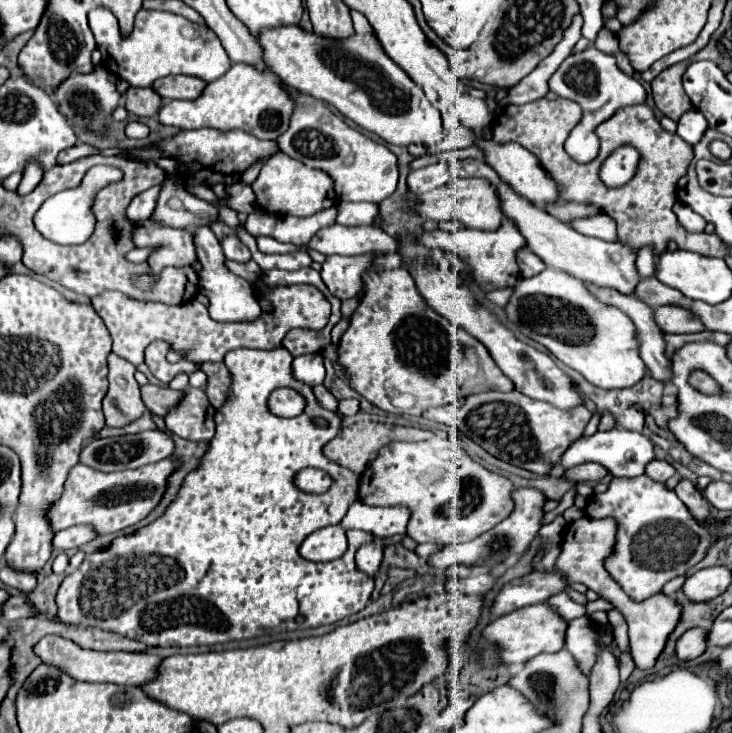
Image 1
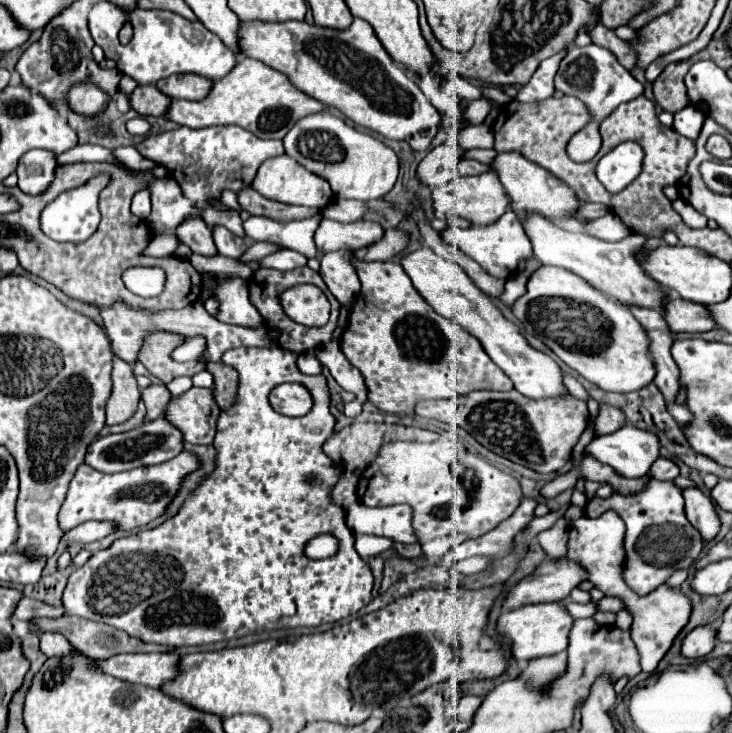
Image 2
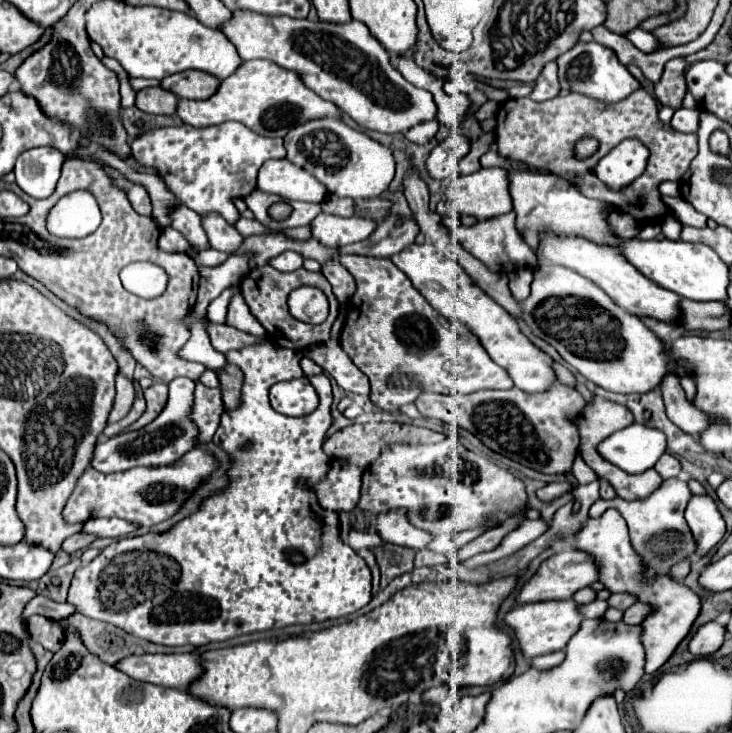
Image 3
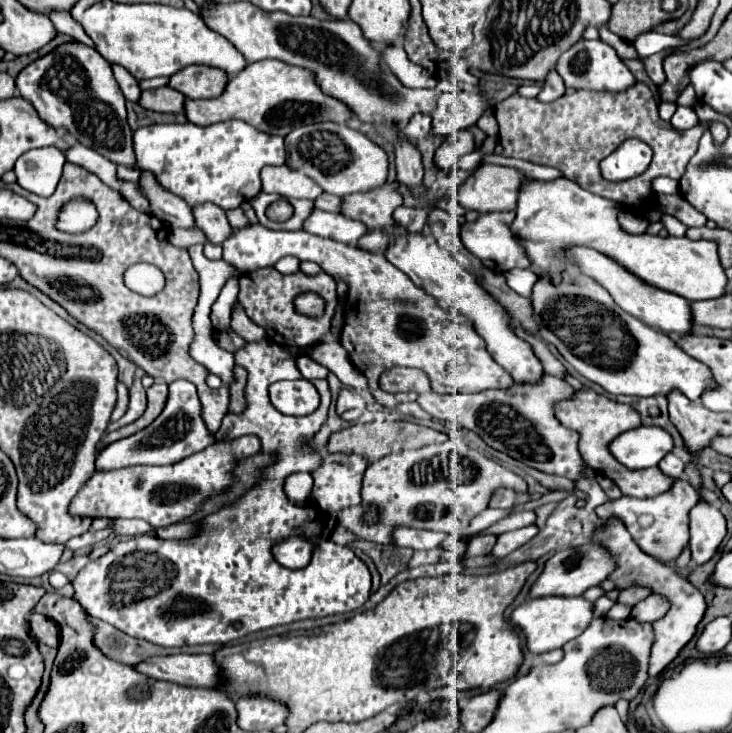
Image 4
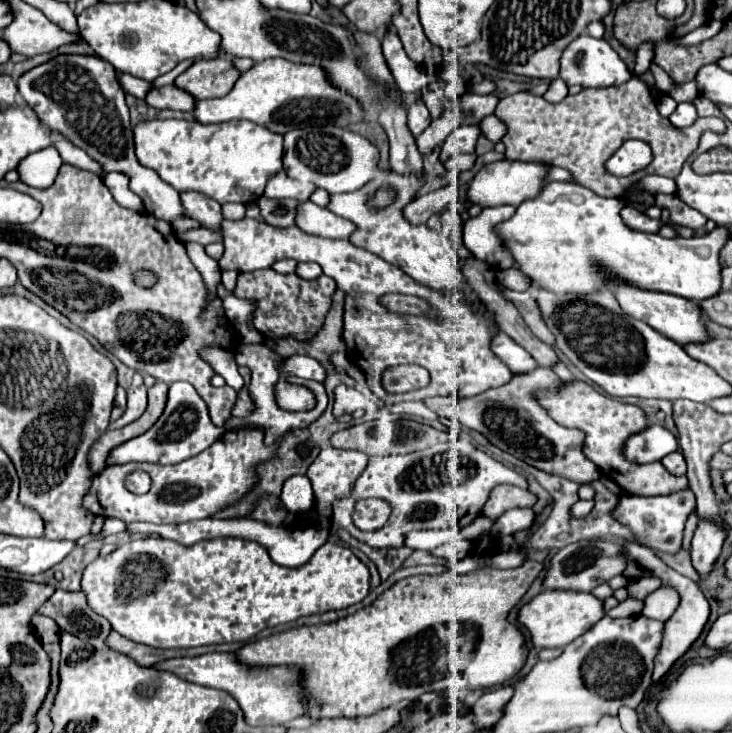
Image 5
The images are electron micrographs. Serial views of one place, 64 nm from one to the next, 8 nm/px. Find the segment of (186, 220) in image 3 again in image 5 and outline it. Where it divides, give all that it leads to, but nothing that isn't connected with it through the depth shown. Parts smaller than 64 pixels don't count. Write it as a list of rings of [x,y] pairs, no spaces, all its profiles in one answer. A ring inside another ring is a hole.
[[[56,56],[54,60],[22,74],[18,90],[42,124],[50,130],[58,130],[74,146],[88,152],[92,160],[102,164],[104,174],[126,174],[130,178],[132,192],[144,200],[148,214],[168,222],[184,216],[178,192],[170,184],[164,184],[156,172],[140,166],[136,160],[124,92],[116,80],[114,68],[108,62],[92,56]]]

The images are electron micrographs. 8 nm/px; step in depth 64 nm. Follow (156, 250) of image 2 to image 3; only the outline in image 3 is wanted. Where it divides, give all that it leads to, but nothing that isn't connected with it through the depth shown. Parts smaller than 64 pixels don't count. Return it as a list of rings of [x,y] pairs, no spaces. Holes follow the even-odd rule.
[[[166,228],[160,236],[160,248],[168,250],[168,252],[188,252],[190,244],[188,240],[184,240],[184,236],[180,236],[176,230]]]

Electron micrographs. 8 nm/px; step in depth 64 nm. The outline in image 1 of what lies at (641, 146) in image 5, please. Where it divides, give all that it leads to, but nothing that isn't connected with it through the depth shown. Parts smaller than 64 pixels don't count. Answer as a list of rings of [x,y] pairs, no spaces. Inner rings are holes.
[[[626,144],[616,148],[600,166],[600,180],[606,186],[624,186],[638,168],[640,154],[634,146]]]

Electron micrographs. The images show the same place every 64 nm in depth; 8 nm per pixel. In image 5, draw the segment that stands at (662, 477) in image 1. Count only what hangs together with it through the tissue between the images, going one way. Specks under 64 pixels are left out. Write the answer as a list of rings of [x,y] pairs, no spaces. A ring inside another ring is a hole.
[[[680,452],[668,454],[668,456],[662,460],[662,464],[668,468],[668,472],[672,472],[672,474],[676,474],[676,476],[686,474],[686,460],[684,460],[684,456],[682,456]]]

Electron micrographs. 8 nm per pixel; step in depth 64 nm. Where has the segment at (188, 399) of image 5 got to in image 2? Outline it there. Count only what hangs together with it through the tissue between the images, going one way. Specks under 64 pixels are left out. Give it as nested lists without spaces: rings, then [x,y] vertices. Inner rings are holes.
[[[180,376],[180,378],[174,378],[170,384],[168,384],[168,390],[172,392],[172,398],[178,398],[178,396],[182,396],[186,390],[190,390],[192,388],[192,380],[190,378],[184,378],[184,376]],[[164,414],[156,418],[154,422],[148,422],[136,430],[110,434],[106,438],[96,438],[88,448],[86,462],[100,472],[122,472],[122,470],[132,470],[138,466],[162,464],[164,460],[176,458],[182,450],[184,450],[184,436],[180,428],[176,428],[170,420],[166,420],[166,414]]]

